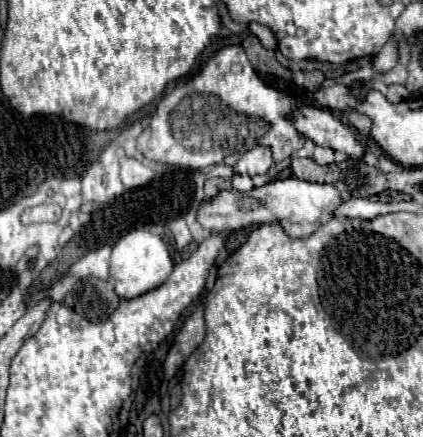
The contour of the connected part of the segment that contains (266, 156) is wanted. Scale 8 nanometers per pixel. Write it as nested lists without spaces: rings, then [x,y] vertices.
[[[253,147],[251,151],[247,151],[241,161],[233,167],[235,173],[241,173],[241,175],[249,175],[249,177],[255,177],[255,175],[261,175],[261,173],[267,173],[271,167],[273,167],[273,155],[271,155],[271,149],[269,147]]]

